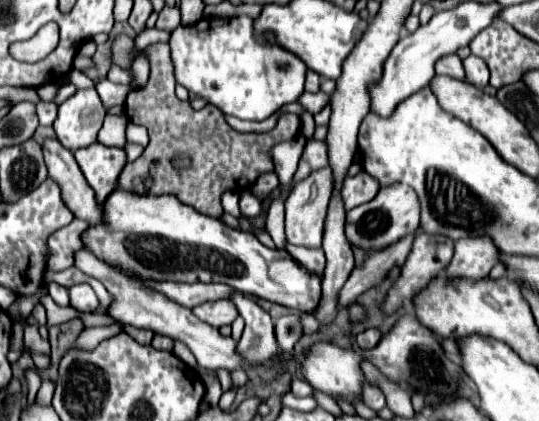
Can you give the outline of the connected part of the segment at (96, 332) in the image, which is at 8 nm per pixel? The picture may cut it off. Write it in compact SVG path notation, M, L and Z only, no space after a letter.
M114 322L114 324L110 324L110 326L86 328L86 330L78 336L76 346L80 346L80 348L96 348L96 344L100 344L104 338L114 336L118 330L122 330L122 324L120 324L120 322Z

